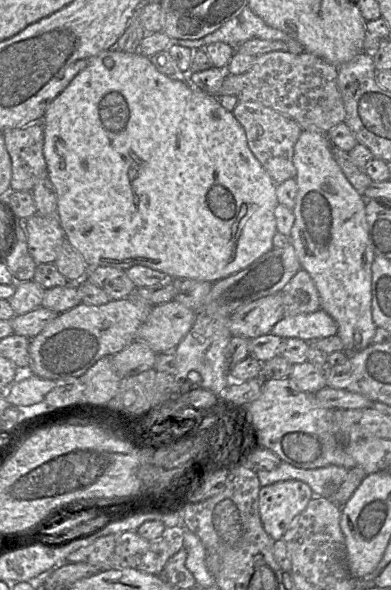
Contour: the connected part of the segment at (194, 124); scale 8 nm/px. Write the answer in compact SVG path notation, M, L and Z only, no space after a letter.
M111 48L109 50L102 51L97 56L91 58L87 66L73 78L69 85L58 96L52 100L42 118L42 124L44 128L43 153L47 165L47 173L55 188L57 196L56 217L64 231L65 238L81 253L89 269L98 266L109 266L127 270L135 265L143 265L153 270L164 272L171 279L193 279L197 281L209 281L214 283L245 269L259 257L274 248L273 237L277 232L274 210L279 204L276 195L277 184L250 150L245 129L235 118L234 114L222 107L215 95L201 90L191 82L187 82L186 76L167 76L157 70L157 68L150 61L149 57L144 56L139 52L129 53L120 51L116 48Z

